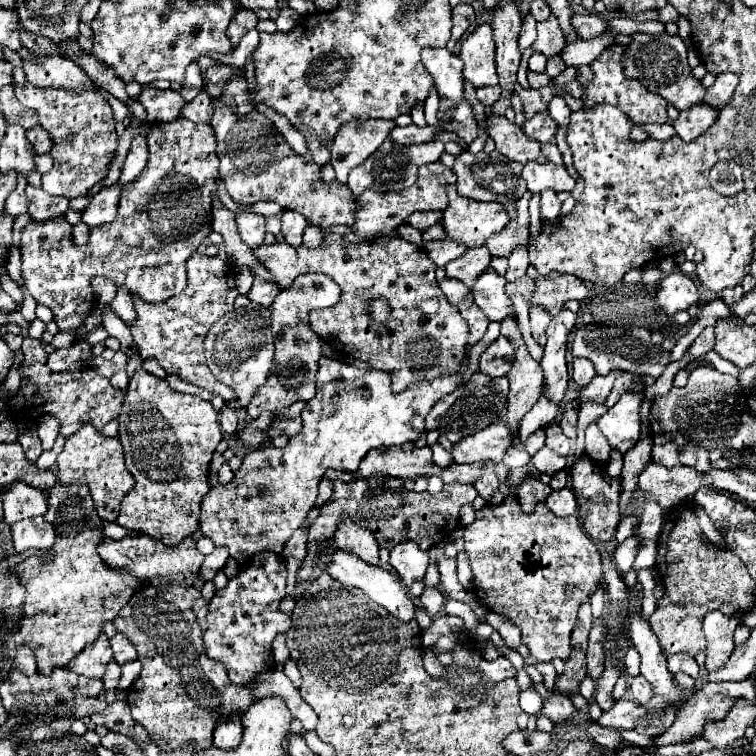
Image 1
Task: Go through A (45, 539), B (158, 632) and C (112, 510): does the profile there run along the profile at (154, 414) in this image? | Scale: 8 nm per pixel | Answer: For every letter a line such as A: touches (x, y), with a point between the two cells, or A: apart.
A: apart
B: touches (164, 542)
C: touches (129, 472)

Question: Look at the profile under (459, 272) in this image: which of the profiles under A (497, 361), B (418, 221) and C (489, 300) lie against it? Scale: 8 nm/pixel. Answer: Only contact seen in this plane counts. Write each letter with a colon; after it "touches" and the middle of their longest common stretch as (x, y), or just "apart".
A: apart
B: apart
C: touches (478, 277)

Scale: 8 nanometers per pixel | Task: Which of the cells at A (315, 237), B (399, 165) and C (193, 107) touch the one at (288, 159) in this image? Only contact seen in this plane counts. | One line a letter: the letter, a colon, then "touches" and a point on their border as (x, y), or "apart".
A: touches (315, 225)
B: touches (350, 189)
C: touches (212, 112)

